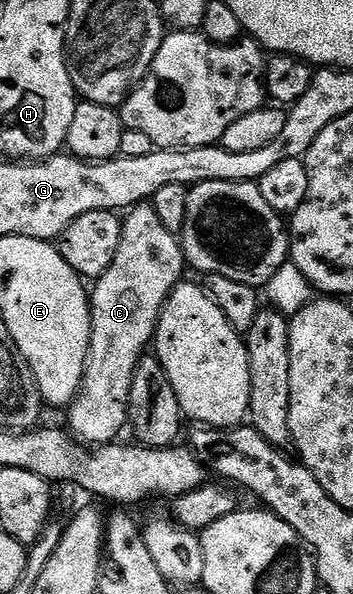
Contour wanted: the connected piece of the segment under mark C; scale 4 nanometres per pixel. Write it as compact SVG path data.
M142 202L130 209L121 221L121 241L119 250L115 250L115 262L107 266L107 270L92 285L89 297L89 313L91 314L91 338L87 350L87 362L83 370L83 378L75 398L67 406L69 412L68 431L73 440L81 446L100 446L114 443L121 431L126 431L129 423L129 395L131 394L131 378L135 366L146 355L145 348L154 343L157 335L157 323L161 308L170 292L182 283L181 271L186 271L185 256L181 252L181 241L174 233L159 222L152 205Z

